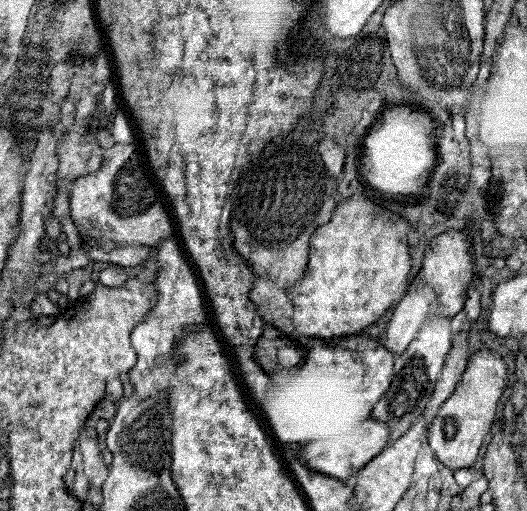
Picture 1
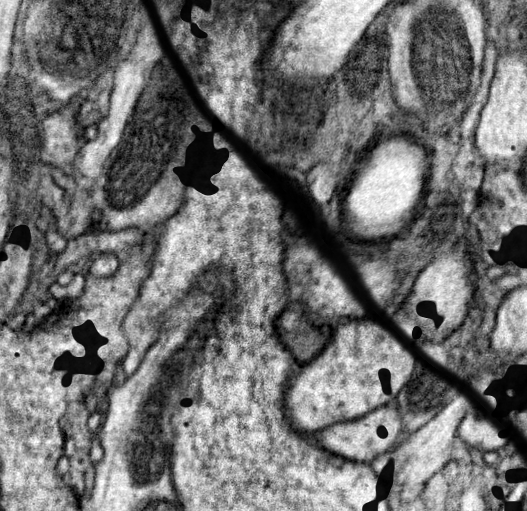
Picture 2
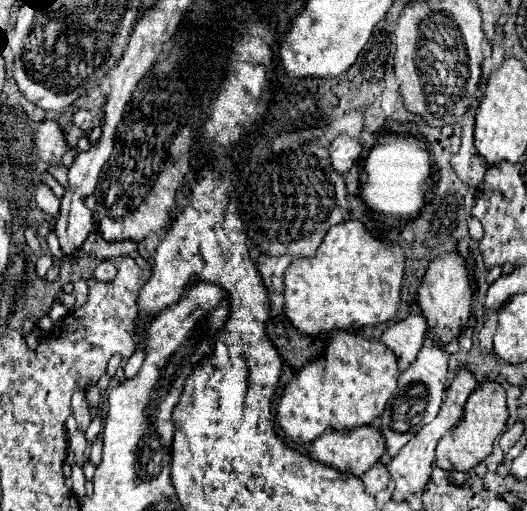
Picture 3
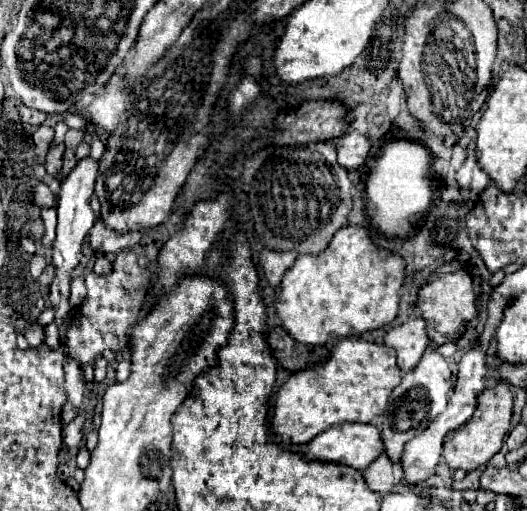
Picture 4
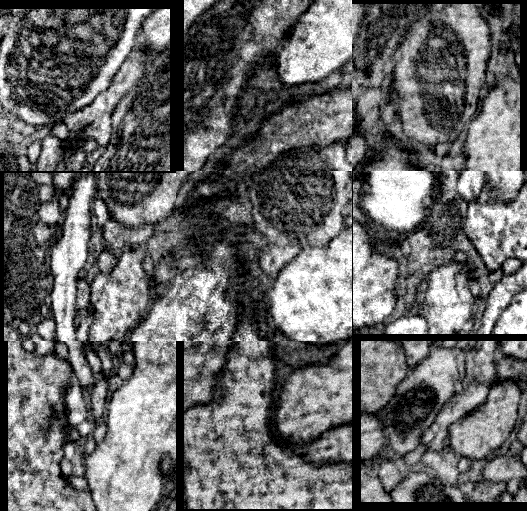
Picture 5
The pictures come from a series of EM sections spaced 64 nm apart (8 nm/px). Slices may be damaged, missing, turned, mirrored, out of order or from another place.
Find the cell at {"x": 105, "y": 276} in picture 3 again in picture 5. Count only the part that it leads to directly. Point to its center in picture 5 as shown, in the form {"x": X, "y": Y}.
{"x": 107, "y": 262}

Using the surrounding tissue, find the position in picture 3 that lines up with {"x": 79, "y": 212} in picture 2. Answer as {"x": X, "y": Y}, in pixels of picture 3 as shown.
{"x": 77, "y": 222}

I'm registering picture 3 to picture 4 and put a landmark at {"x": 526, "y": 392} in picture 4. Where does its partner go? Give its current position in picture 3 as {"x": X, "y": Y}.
{"x": 518, "y": 396}

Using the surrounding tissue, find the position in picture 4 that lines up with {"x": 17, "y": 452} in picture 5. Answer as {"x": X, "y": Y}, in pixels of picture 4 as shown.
{"x": 9, "y": 453}

